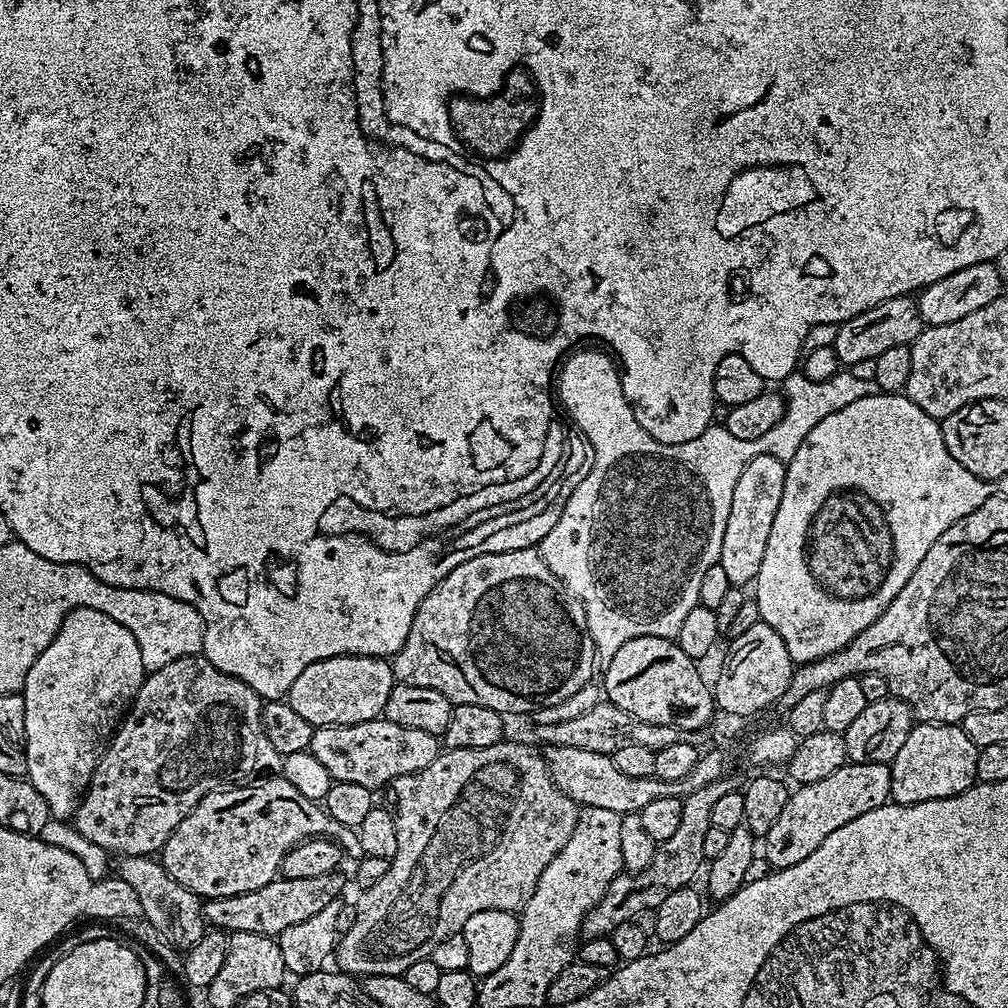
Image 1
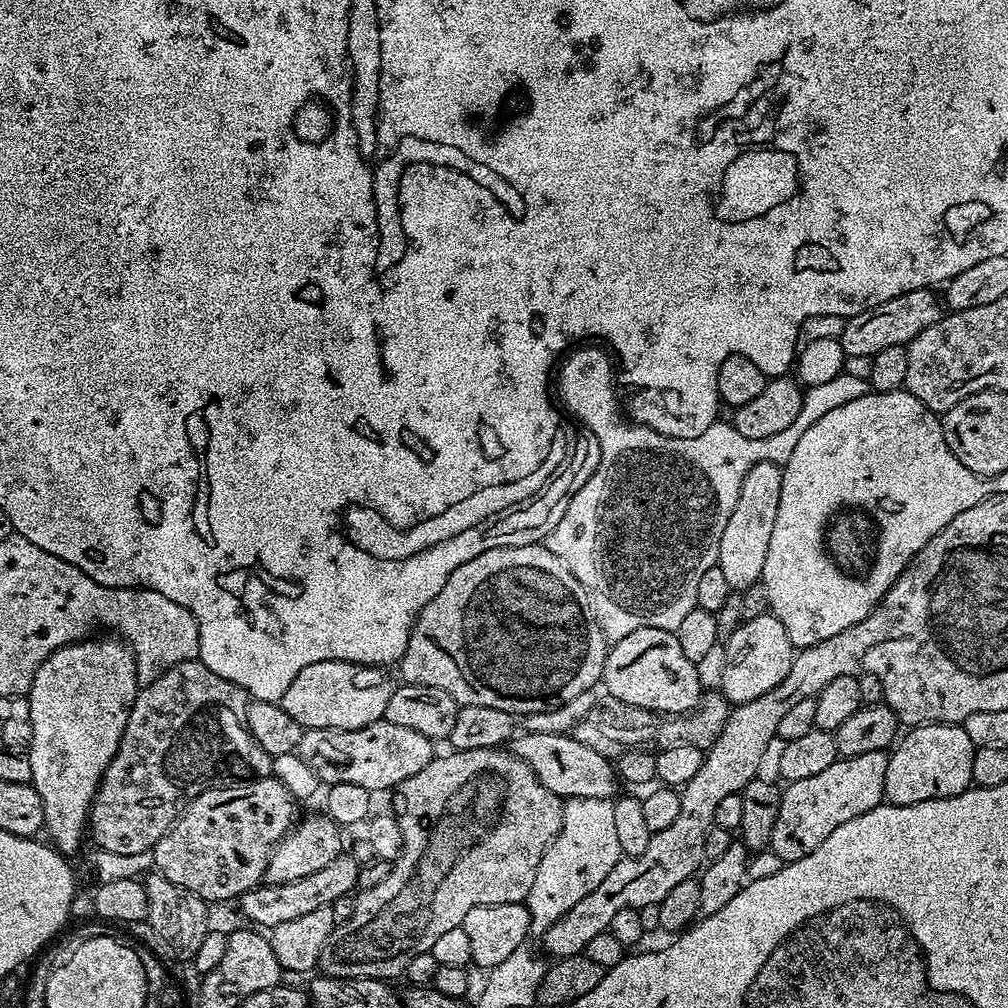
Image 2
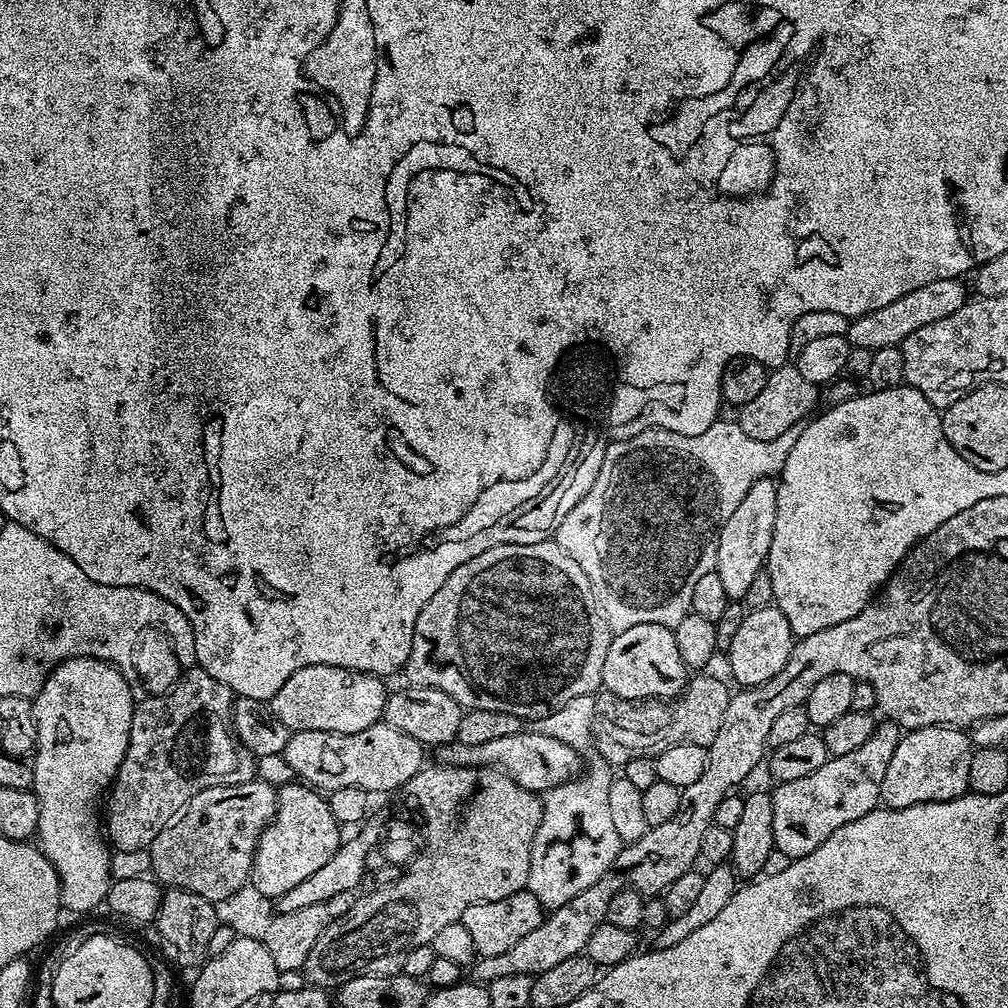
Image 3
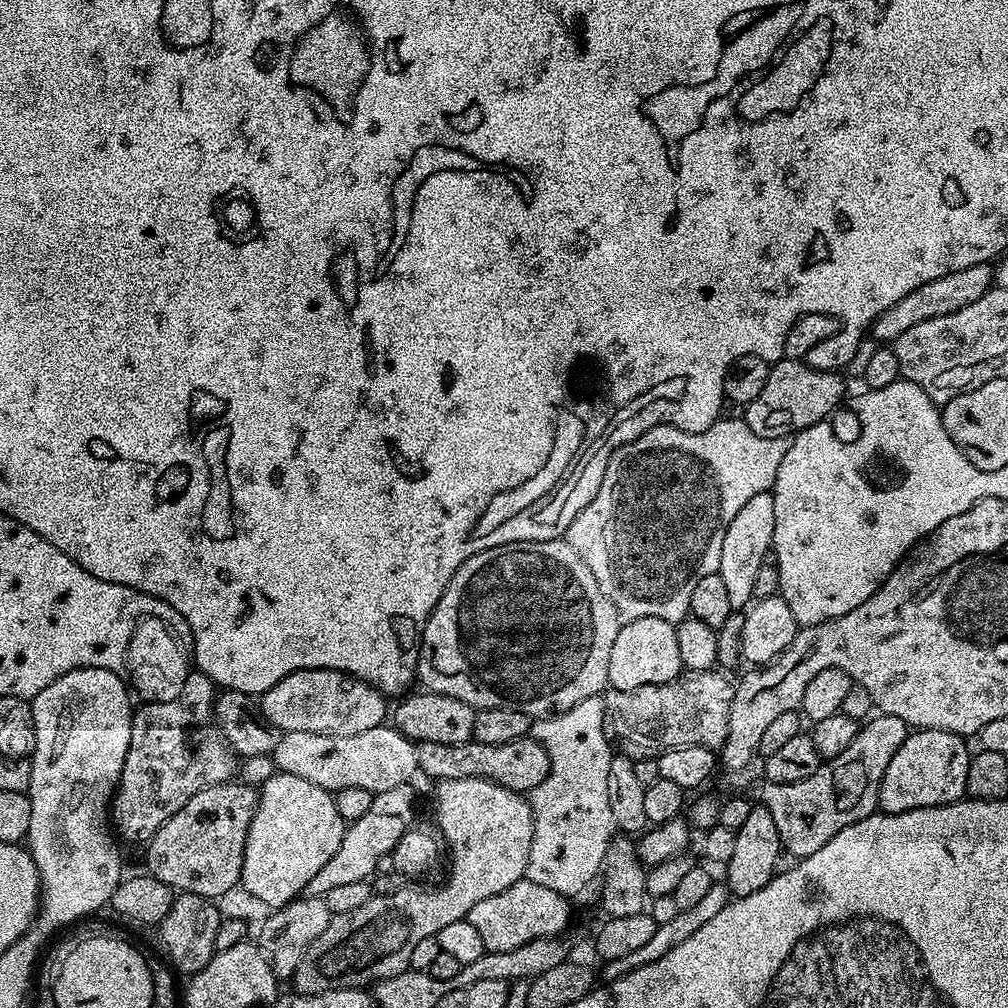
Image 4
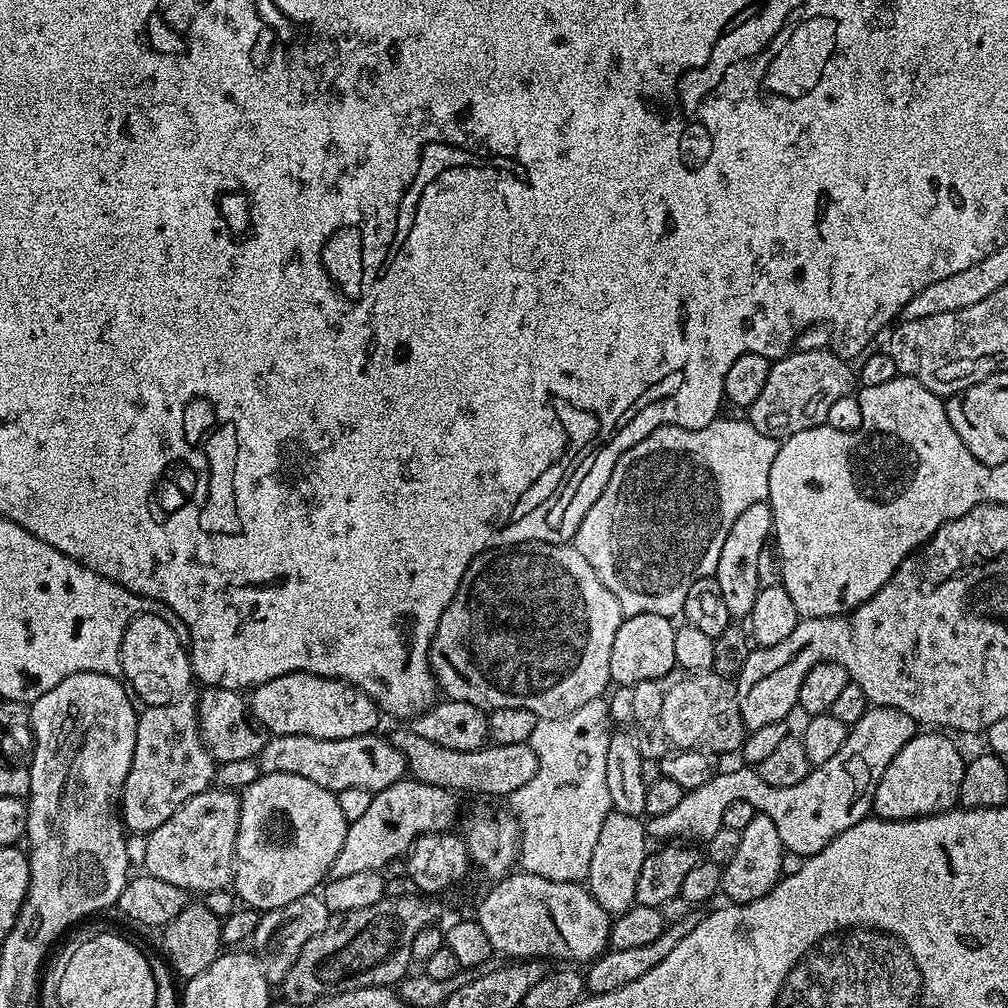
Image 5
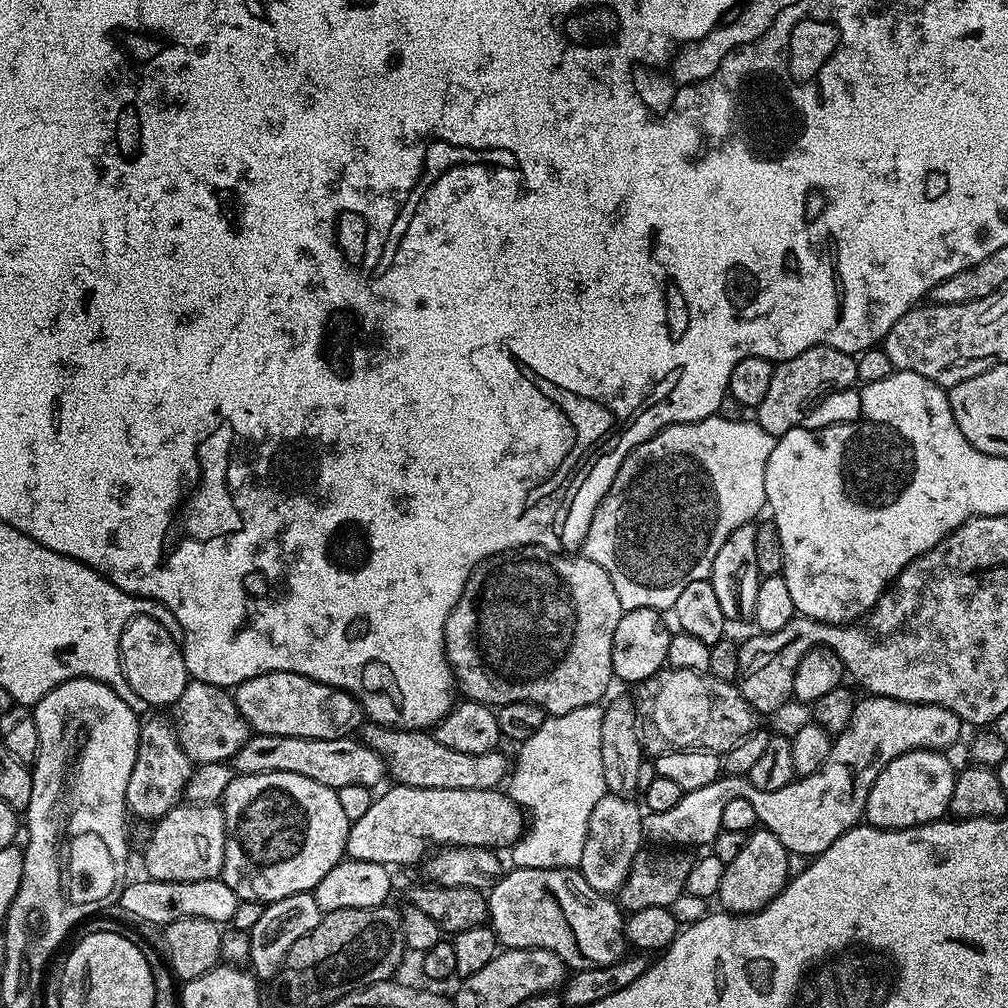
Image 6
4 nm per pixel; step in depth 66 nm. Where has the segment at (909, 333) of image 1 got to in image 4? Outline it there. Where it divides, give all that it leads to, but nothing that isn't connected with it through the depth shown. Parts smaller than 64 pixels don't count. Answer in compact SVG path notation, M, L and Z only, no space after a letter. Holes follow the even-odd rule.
M991 263L966 266L966 270L954 270L950 274L942 274L942 278L934 278L934 282L926 282L926 286L918 286L918 290L910 290L906 298L898 298L890 310L886 310L873 322L870 336L880 340L876 342L895 342L899 336L906 334L910 326L918 326L918 322L926 322L926 318L942 318L942 314L954 314L954 310L962 310L962 306L970 306L970 302L978 302L982 294L994 284L994 268Z

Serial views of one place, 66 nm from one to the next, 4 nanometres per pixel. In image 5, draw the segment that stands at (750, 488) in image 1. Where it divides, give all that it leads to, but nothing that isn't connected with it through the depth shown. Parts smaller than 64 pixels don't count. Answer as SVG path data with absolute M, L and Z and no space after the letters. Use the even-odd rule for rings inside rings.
M767 502L755 504L750 506L750 510L742 510L742 514L738 514L734 526L730 526L730 534L726 534L726 542L722 542L715 577L718 586L722 586L726 610L730 610L734 618L747 618L752 613L754 598L761 589L758 582L758 553L769 543L772 531L772 507Z

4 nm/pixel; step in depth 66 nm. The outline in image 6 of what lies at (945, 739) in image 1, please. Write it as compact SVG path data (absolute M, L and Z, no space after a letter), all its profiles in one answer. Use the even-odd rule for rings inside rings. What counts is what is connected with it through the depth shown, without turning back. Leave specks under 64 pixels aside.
M916 748L894 758L874 778L870 798L866 798L863 819L874 828L917 828L949 815L950 794L954 794L957 769L945 753L931 748Z

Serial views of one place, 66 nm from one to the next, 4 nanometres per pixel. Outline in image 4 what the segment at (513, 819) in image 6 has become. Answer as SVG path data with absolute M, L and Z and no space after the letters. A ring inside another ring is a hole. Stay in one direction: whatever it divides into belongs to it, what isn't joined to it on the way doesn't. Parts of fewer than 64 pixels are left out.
M408 784L398 786L394 790L375 793L370 802L370 810L362 814L362 818L351 821L345 827L344 837L334 850L334 858L310 878L306 892L309 896L323 898L327 892L336 889L338 886L346 886L349 882L367 881L377 871L380 859L387 857L394 850L398 838L406 834L406 830L412 827L412 792Z

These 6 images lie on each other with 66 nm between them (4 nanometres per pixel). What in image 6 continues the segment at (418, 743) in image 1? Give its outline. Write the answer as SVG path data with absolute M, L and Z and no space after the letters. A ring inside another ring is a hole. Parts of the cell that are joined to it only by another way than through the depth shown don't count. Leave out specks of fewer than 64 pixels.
M278 734L249 735L246 746L238 750L234 758L234 768L241 776L250 774L270 774L285 772L286 774L302 774L302 778L314 778L314 782L322 782L322 786L338 789L342 786L377 787L383 776L386 776L386 765L382 757L363 739L343 736L337 740L322 738L290 738Z

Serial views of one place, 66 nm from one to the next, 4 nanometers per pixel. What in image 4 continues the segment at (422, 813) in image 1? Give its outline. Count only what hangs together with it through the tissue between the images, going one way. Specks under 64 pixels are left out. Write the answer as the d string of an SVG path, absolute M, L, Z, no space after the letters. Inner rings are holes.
M450 778L449 780L441 780L435 785L436 788L436 820L435 827L439 828L441 836L444 837L447 855L450 857L450 863L447 865L449 876L445 884L440 884L437 888L411 888L405 886L399 888L394 894L386 894L385 896L371 896L366 902L362 902L362 906L358 906L358 910L350 910L346 914L335 914L332 921L326 926L326 930L322 930L322 934L318 934L318 938L314 938L314 942L306 950L306 954L302 954L302 958L296 967L296 973L290 977L290 984L295 991L304 992L306 994L322 994L322 990L342 990L343 988L364 988L372 986L379 980L394 978L395 975L402 974L410 968L410 954L414 954L414 946L418 946L418 942L422 942L422 938L430 938L437 936L443 928L450 926L450 922L458 922L465 919L468 911L474 906L478 906L478 902L482 902L482 898L490 898L494 894L502 894L502 890L506 890L506 886L514 886L514 882L525 879L528 870L528 858L530 856L530 842L532 841L532 807L528 804L527 799L521 793L510 790L506 786L496 784L493 780L486 778Z

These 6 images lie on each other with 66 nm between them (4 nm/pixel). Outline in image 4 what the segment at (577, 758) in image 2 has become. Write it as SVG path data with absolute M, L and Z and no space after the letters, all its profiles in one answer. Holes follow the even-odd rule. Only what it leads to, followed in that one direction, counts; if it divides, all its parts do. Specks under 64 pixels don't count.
M525 738L506 742L502 746L486 746L469 742L467 744L443 744L442 742L422 742L416 744L416 766L421 773L432 779L432 782L449 780L450 778L486 778L496 784L506 786L510 790L521 794L531 793L534 786L538 786L548 776L548 755L543 746L534 739Z

